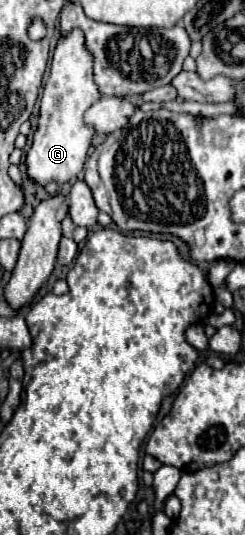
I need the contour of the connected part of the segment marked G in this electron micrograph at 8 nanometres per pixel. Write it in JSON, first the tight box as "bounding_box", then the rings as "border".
{"bounding_box":[25,28,101,186],"border":[[[73,28],[59,38],[51,58],[51,70],[41,98],[39,126],[25,160],[29,178],[41,186],[51,180],[65,184],[83,170],[91,140],[95,136],[95,128],[85,124],[85,112],[99,98],[101,92],[93,80],[93,54],[85,46],[85,34],[79,28]]]}

